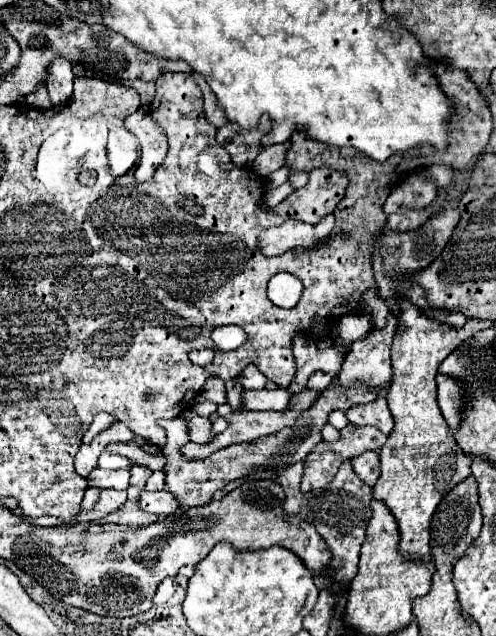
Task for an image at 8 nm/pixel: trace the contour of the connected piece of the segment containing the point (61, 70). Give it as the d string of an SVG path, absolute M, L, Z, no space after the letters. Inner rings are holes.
M55 59L49 65L49 77L45 81L45 87L49 89L49 97L55 105L69 101L74 78L72 63L68 59Z

